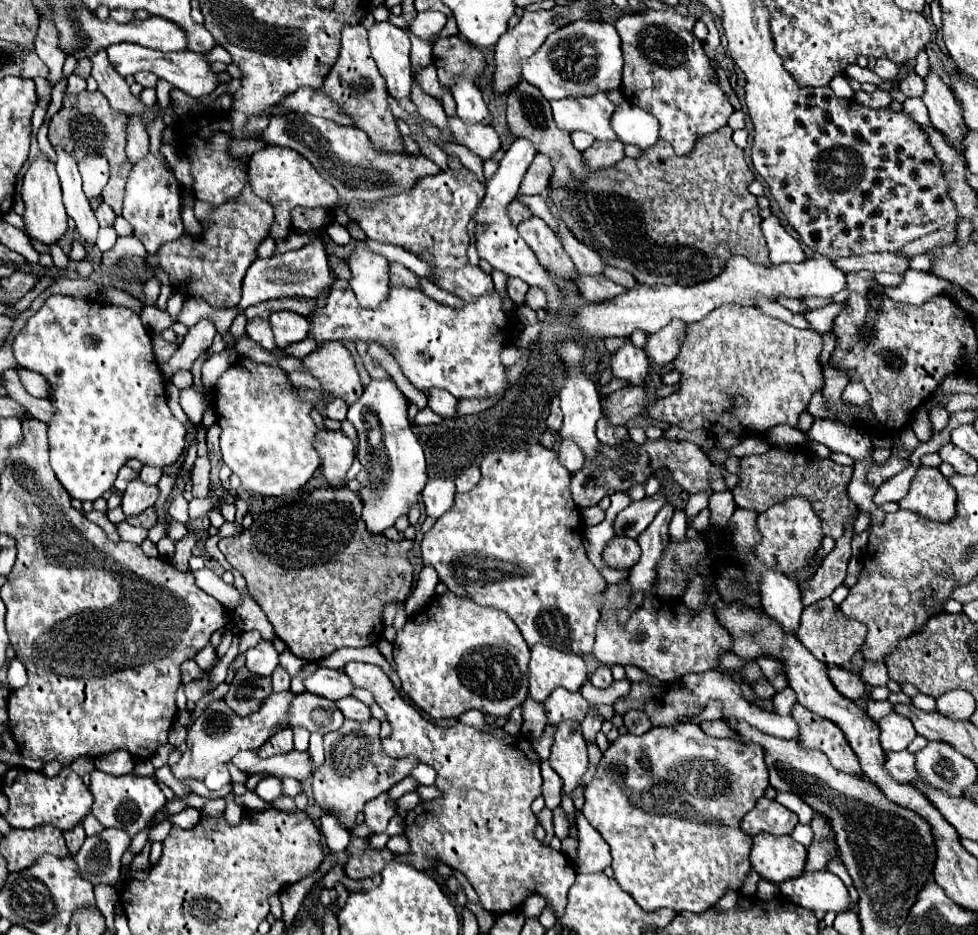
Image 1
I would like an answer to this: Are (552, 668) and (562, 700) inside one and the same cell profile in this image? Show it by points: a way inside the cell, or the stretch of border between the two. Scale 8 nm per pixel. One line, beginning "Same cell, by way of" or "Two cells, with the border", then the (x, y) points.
Two cells, with the border (543, 704), (550, 696), (550, 693), (553, 693), (554, 689), (560, 687), (565, 688), (569, 692), (580, 692)

